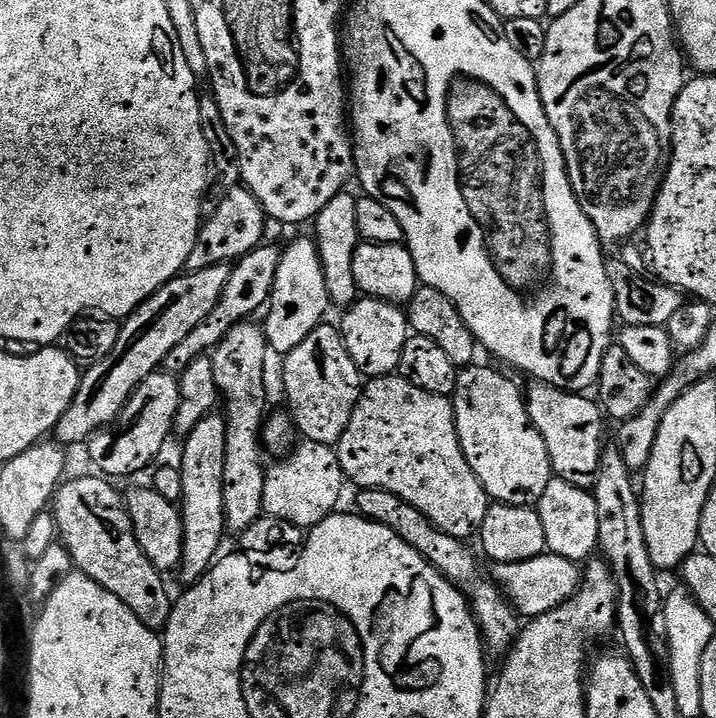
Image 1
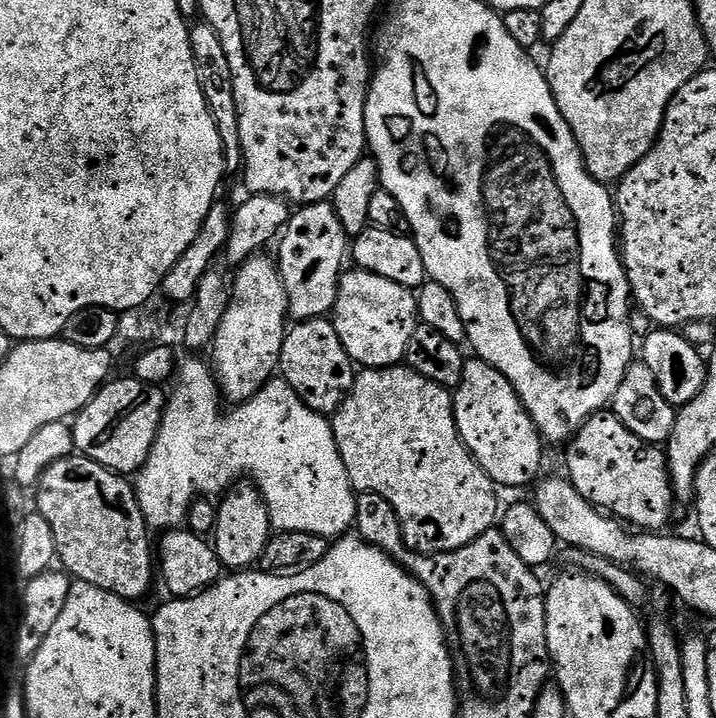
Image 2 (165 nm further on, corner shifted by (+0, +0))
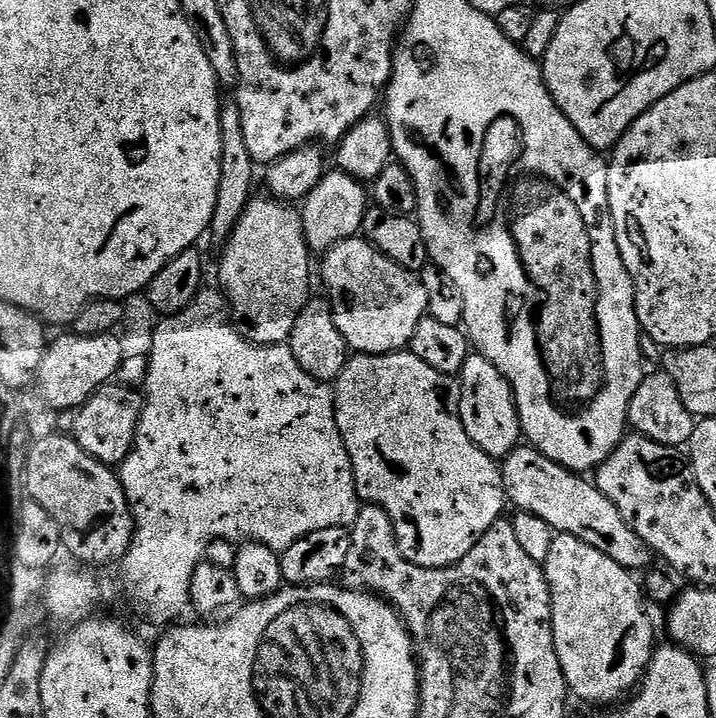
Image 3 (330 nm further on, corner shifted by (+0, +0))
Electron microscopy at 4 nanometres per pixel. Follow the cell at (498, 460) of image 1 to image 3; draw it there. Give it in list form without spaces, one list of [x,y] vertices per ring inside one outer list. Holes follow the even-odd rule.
[[[470,354],[458,374],[460,385],[460,417],[470,442],[478,446],[487,456],[503,458],[509,456],[521,443],[520,415],[516,409],[516,395],[507,378],[485,356]]]

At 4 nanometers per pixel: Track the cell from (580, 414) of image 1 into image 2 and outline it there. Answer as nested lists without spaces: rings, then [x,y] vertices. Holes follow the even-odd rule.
[[[611,411],[597,412],[596,415],[586,420],[571,440],[567,441],[568,457],[564,464],[568,467],[567,480],[572,483],[574,490],[582,494],[590,503],[611,514],[615,519],[631,526],[636,530],[660,532],[672,520],[672,504],[674,505],[674,493],[672,480],[668,477],[668,457],[655,444],[646,444],[640,440],[618,417]]]

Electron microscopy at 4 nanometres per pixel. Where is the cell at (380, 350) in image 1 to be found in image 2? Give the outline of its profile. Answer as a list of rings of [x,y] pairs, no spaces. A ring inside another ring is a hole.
[[[351,271],[341,275],[336,304],[330,313],[331,322],[338,330],[338,338],[342,338],[342,346],[353,365],[361,369],[395,368],[404,360],[406,346],[410,346],[410,334],[414,334],[418,323],[417,293],[406,286],[398,286],[398,282],[390,282],[390,278],[378,278],[378,274]]]

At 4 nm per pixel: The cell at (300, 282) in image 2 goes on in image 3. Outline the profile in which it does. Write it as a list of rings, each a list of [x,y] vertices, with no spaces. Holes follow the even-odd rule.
[[[339,170],[325,171],[318,186],[314,186],[312,193],[305,196],[302,201],[300,217],[304,223],[309,249],[313,253],[323,254],[330,251],[341,240],[353,239],[363,229],[364,214],[369,207],[370,196],[361,181],[350,178]]]

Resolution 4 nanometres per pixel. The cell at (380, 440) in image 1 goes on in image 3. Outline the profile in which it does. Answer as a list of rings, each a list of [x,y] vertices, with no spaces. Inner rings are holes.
[[[401,350],[399,352],[387,352],[384,356],[365,356],[356,354],[345,364],[344,369],[334,381],[334,391],[336,394],[336,421],[338,430],[344,439],[346,454],[350,454],[350,462],[354,470],[354,482],[356,483],[356,493],[359,494],[364,504],[377,504],[386,514],[390,514],[390,522],[394,526],[396,535],[396,545],[398,550],[414,566],[423,568],[448,568],[451,564],[457,564],[494,526],[494,522],[505,515],[506,497],[504,494],[504,473],[501,465],[493,457],[487,456],[474,442],[470,442],[470,434],[462,426],[460,417],[460,385],[455,379],[422,362],[411,350]]]

